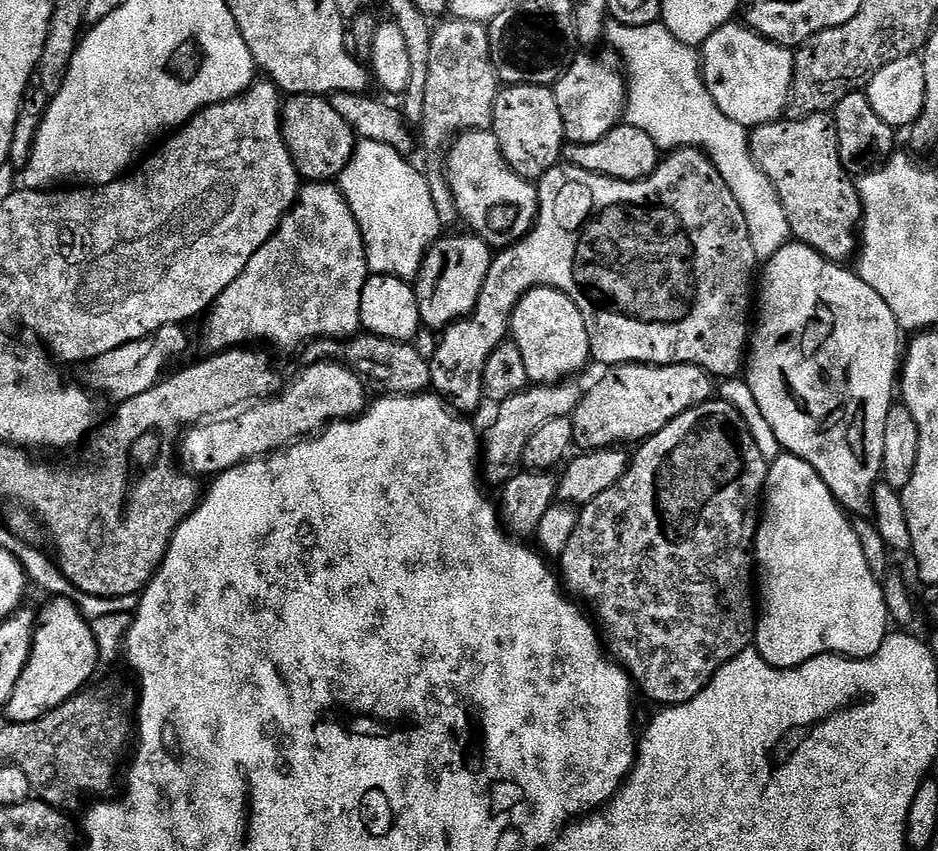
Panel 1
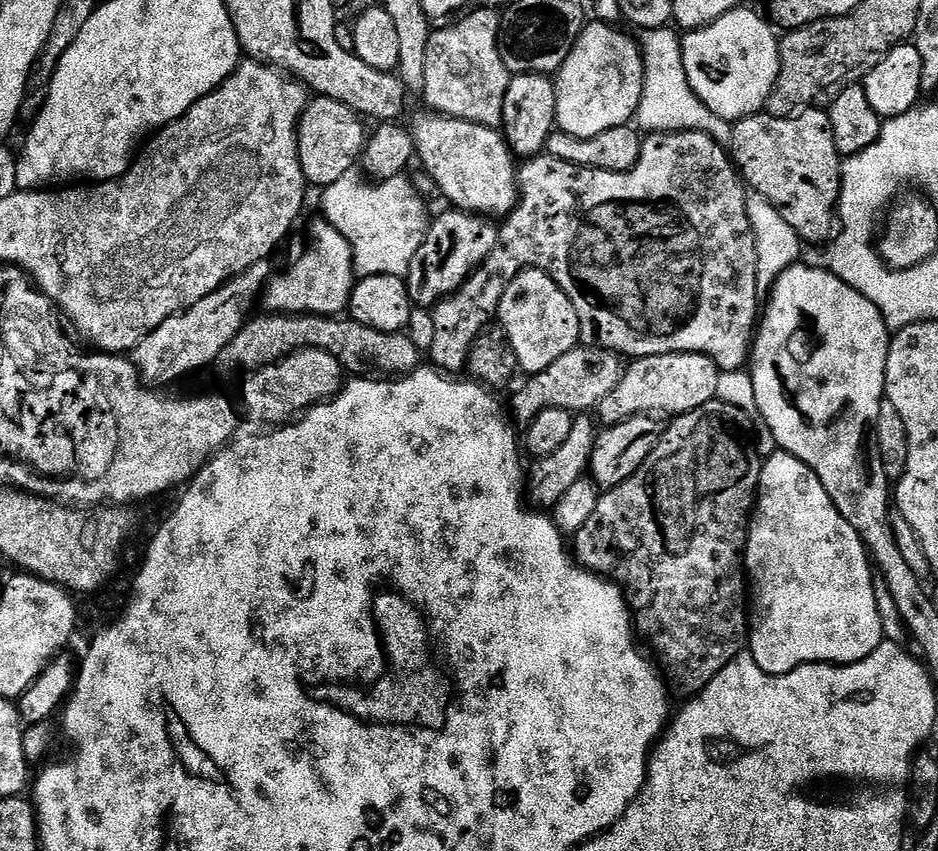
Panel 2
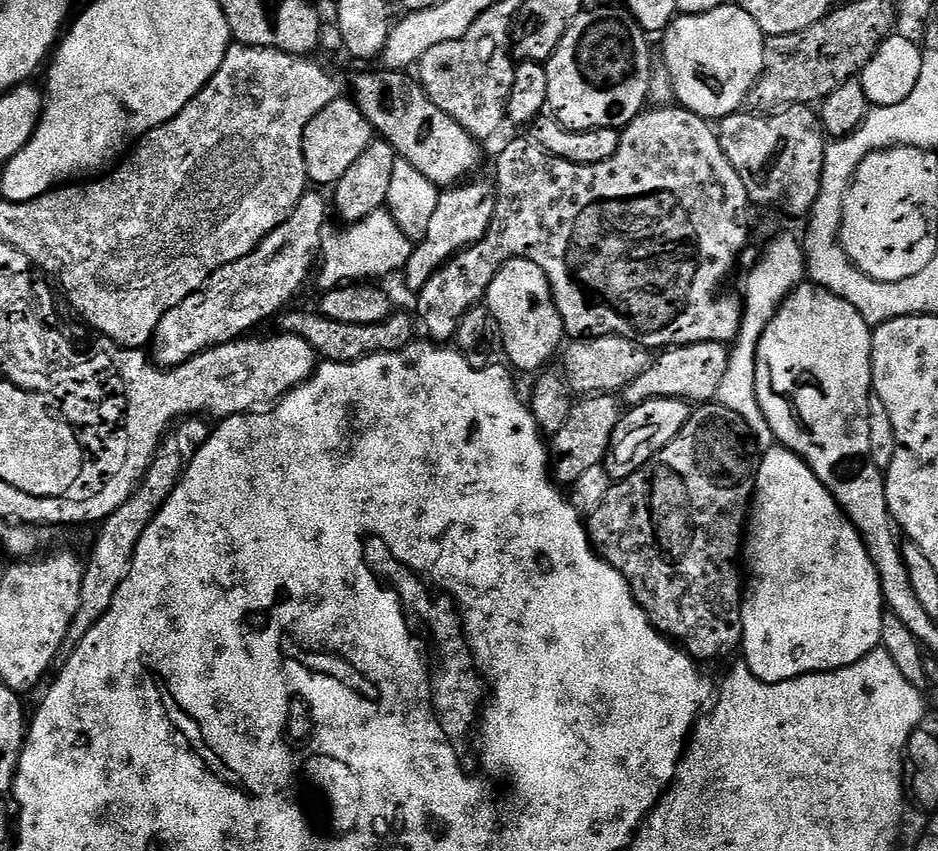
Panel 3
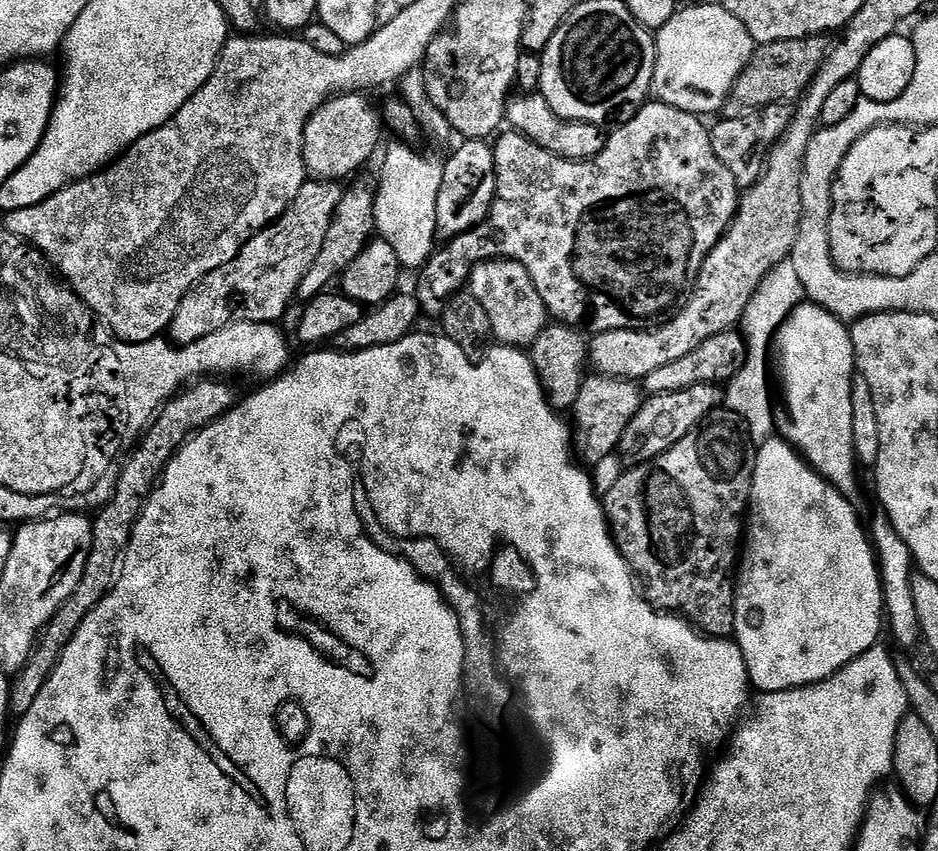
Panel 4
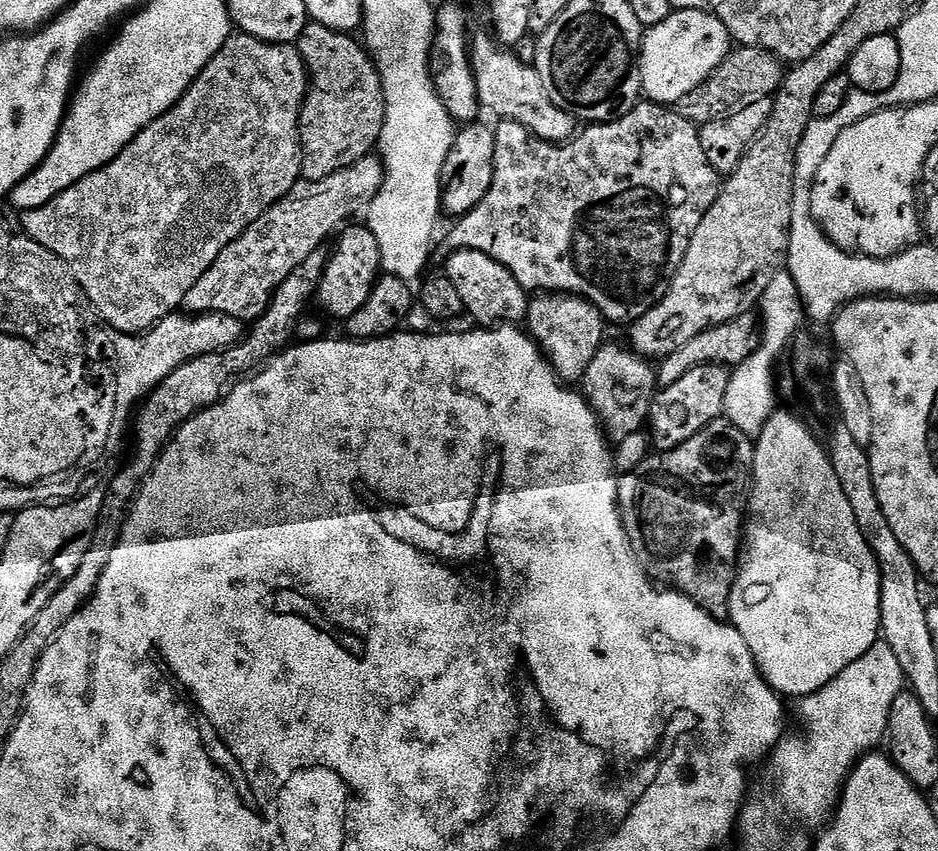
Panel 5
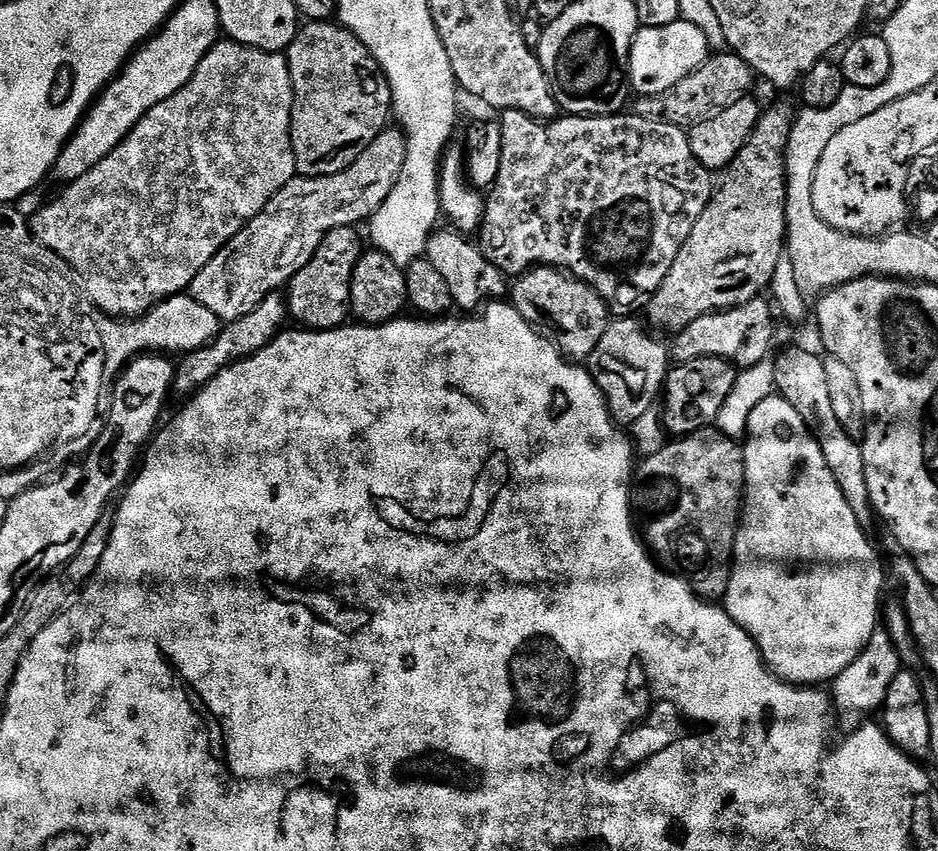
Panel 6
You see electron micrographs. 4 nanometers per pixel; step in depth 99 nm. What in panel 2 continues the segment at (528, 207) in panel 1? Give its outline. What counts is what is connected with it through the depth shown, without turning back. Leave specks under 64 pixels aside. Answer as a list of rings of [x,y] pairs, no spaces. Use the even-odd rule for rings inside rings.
[[[424,110],[410,123],[415,159],[432,179],[435,191],[449,200],[453,209],[485,218],[503,218],[516,209],[517,161],[507,140],[497,129],[474,122],[433,114]]]

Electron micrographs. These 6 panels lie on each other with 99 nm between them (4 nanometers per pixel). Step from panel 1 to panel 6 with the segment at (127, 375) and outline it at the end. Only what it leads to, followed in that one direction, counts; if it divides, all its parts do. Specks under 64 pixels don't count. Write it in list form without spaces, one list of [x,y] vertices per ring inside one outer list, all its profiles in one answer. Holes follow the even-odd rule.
[[[389,126],[378,134],[378,138],[374,138],[374,142],[370,142],[370,146],[366,146],[366,150],[362,150],[362,154],[358,154],[358,158],[354,158],[350,166],[346,166],[346,170],[329,176],[292,180],[282,190],[278,190],[278,194],[274,194],[263,212],[259,212],[230,243],[222,246],[222,250],[218,250],[218,254],[214,254],[214,258],[210,258],[206,266],[202,266],[198,278],[194,278],[192,283],[191,296],[202,302],[202,306],[211,310],[221,322],[231,322],[250,314],[250,310],[254,310],[254,306],[258,306],[264,296],[280,292],[292,276],[298,274],[298,270],[302,270],[306,262],[310,262],[322,238],[326,238],[330,230],[360,226],[363,220],[365,223],[371,218],[382,206],[382,202],[386,202],[390,190],[394,190],[405,162],[406,136],[399,127]]]

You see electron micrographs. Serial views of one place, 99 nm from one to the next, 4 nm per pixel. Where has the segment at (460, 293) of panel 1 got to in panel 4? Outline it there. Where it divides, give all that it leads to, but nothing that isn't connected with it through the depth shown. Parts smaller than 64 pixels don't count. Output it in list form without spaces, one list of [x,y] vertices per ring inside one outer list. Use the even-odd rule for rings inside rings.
[[[464,140],[461,145],[449,160],[443,161],[444,173],[436,207],[436,235],[444,242],[478,227],[490,214],[496,197],[493,145],[488,140]]]

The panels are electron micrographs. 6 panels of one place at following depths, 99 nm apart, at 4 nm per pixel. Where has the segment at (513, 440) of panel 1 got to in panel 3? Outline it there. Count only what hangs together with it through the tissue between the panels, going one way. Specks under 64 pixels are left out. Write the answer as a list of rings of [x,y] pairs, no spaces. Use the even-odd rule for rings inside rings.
[[[589,336],[586,340],[572,340],[563,349],[563,356],[562,375],[573,393],[584,398],[597,394],[623,393],[624,388],[630,386],[630,382],[634,382],[642,370],[651,366],[654,359],[649,349],[621,336]]]

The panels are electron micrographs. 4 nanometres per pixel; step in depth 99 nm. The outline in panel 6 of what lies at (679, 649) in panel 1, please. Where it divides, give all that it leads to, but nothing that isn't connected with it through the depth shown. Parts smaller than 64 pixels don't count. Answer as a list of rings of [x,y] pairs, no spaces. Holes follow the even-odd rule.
[[[715,426],[673,439],[658,454],[643,457],[630,489],[639,531],[657,557],[673,556],[684,568],[708,564],[708,584],[695,585],[694,591],[709,602],[723,601],[730,586],[732,547],[743,499],[744,449]]]

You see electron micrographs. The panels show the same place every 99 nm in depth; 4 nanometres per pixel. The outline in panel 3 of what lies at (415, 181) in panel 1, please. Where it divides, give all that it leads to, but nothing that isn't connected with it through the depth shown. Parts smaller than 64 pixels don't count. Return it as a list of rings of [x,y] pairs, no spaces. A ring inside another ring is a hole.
[[[375,212],[370,214],[370,218],[347,225],[343,230],[345,232],[335,232],[332,226],[325,227],[324,236],[320,239],[322,264],[324,260],[324,273],[320,276],[321,289],[344,286],[349,282],[372,282],[377,279],[375,276],[399,273],[408,264],[414,244],[396,225],[391,212]]]

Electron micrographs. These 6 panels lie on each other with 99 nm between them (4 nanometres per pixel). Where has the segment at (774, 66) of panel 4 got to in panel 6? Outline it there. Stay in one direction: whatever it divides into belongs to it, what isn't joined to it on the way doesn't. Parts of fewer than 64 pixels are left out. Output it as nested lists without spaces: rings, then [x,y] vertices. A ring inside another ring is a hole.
[[[724,50],[719,54],[709,55],[701,68],[682,78],[682,82],[670,86],[670,90],[662,94],[639,97],[635,101],[637,104],[634,112],[635,115],[651,120],[664,120],[667,124],[687,130],[698,122],[706,122],[706,118],[714,118],[714,114],[722,114],[722,110],[727,110],[734,106],[734,102],[749,95],[753,91],[752,80],[754,81],[754,73],[751,66],[741,56]]]

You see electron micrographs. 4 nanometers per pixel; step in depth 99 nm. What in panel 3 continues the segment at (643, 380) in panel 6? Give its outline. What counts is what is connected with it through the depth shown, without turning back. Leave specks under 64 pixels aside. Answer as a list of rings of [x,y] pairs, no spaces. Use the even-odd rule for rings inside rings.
[[[597,394],[575,401],[570,410],[570,419],[547,445],[550,457],[550,475],[557,485],[571,486],[578,477],[603,464],[608,457],[608,447],[614,438],[614,430],[622,415],[622,404],[615,395]],[[617,400],[617,401],[616,401]]]

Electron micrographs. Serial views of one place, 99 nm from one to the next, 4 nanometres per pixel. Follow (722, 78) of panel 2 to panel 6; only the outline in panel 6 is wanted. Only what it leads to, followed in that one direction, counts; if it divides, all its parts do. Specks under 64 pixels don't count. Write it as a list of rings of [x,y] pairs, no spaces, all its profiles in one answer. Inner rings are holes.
[[[682,18],[670,22],[670,26],[641,28],[628,55],[626,79],[637,97],[662,94],[670,90],[670,86],[682,82],[682,78],[694,74],[694,70],[707,62],[709,55],[708,40],[702,30]]]

